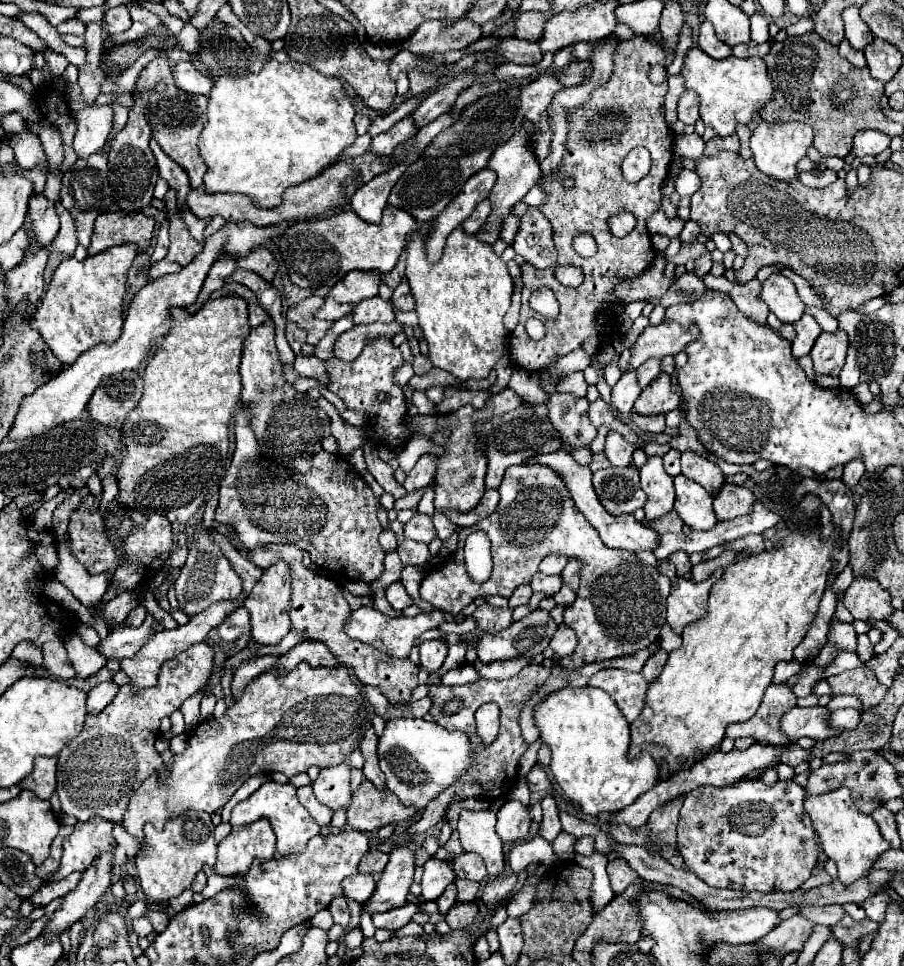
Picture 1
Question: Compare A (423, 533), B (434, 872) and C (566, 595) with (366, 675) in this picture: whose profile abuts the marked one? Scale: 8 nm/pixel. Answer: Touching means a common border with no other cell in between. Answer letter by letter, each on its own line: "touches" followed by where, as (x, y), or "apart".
A: apart
B: apart
C: apart

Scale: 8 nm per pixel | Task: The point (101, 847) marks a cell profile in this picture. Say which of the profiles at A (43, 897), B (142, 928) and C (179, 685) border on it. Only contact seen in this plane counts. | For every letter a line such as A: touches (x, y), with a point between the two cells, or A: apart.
A: touches (66, 875)
B: apart
C: touches (97, 816)

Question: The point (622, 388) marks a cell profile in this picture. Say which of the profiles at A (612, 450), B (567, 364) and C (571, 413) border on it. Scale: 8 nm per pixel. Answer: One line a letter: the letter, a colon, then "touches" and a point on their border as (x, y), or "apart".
A: apart
B: apart
C: apart

